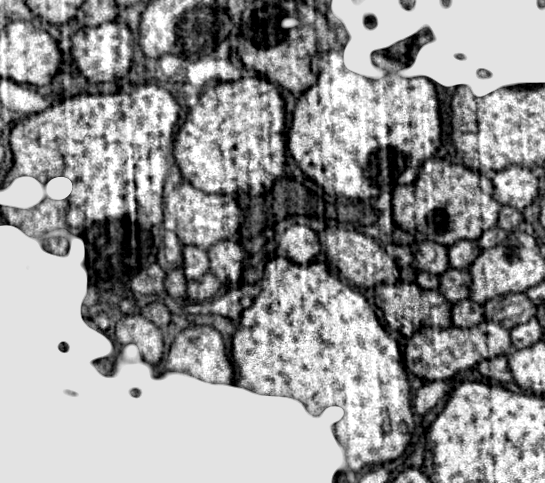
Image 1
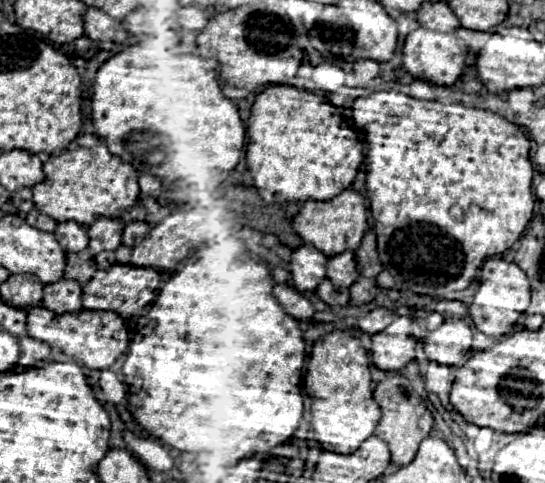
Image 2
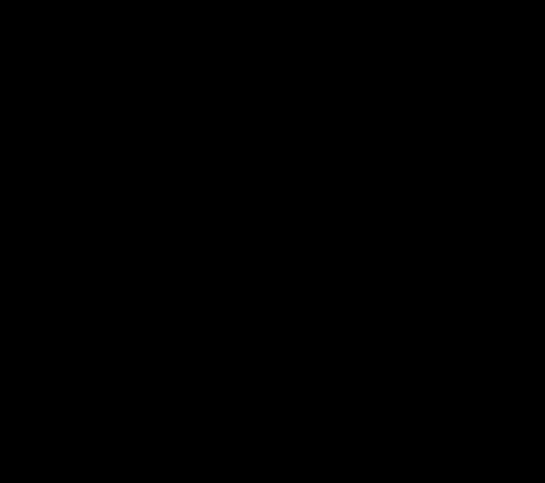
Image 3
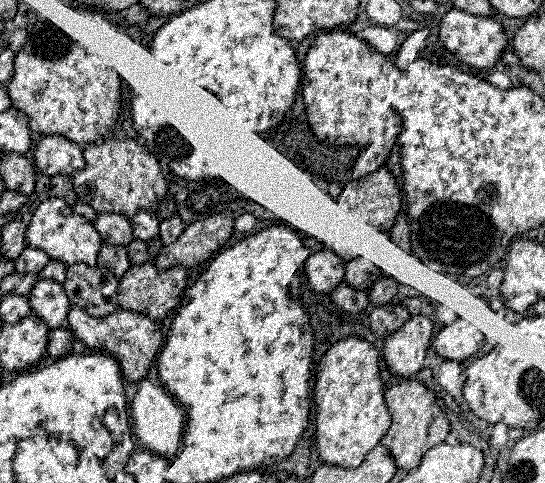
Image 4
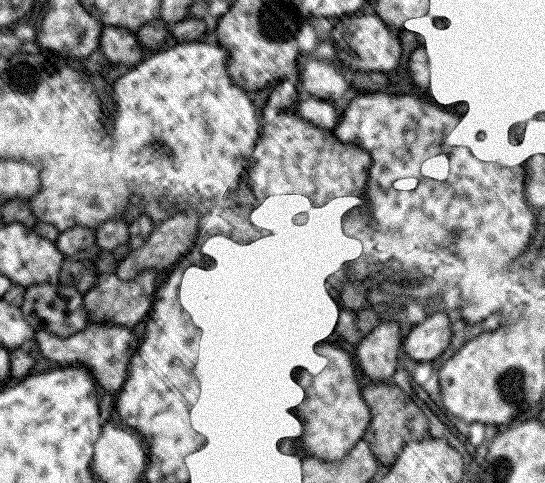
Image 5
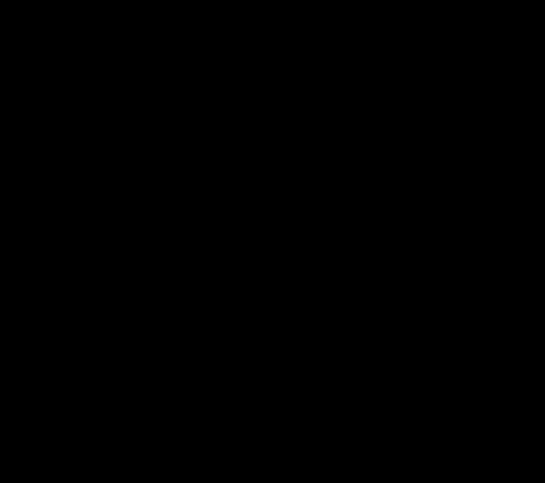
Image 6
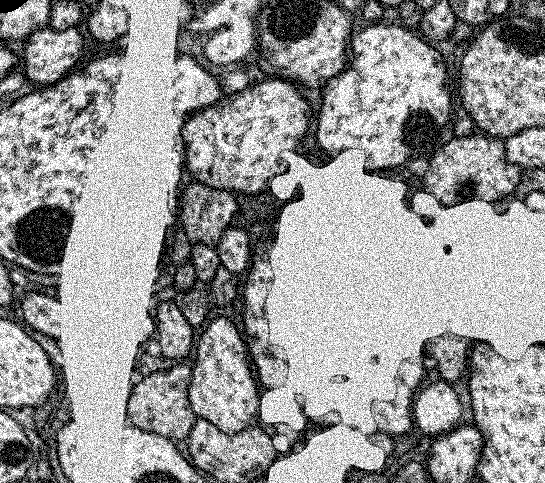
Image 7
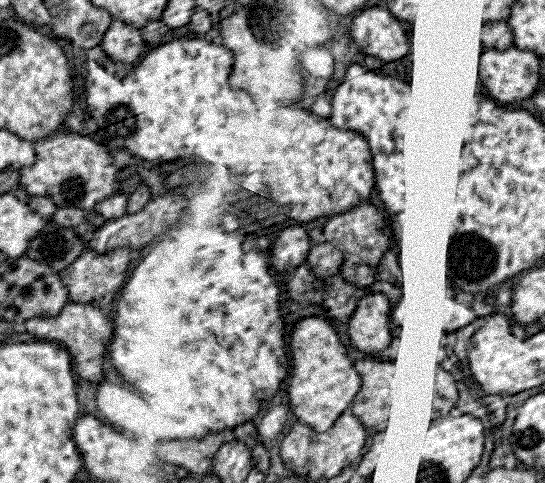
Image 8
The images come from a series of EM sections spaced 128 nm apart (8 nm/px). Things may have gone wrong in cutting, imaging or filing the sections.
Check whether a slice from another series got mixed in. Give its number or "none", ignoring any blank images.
none

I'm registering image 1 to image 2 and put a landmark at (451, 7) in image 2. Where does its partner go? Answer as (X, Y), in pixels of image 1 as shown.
(80, 2)

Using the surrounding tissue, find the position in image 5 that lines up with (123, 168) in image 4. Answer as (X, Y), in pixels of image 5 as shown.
(81, 182)

